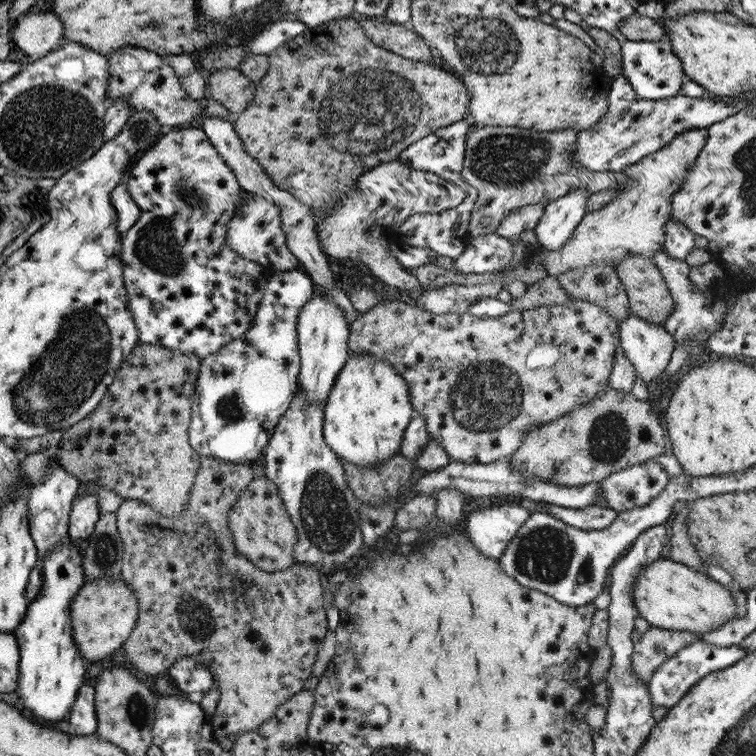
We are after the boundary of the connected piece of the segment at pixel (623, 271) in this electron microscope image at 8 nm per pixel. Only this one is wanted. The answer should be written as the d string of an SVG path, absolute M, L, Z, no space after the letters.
M627 255L615 266L615 274L623 283L627 293L630 314L641 320L647 320L651 324L663 325L665 318L668 318L669 314L673 312L673 300L652 259L641 255Z

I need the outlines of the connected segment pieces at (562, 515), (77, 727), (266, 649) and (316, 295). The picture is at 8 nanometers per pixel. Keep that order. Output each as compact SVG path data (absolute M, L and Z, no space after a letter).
M547 504L543 506L543 513L552 518L559 519L563 524L585 531L598 531L607 528L616 518L617 513L609 508L601 508L597 505L584 508L562 508Z
M83 683L77 690L75 700L68 708L66 720L75 736L89 736L94 734L97 726L97 717L94 707L94 688Z
M202 457L200 466L194 476L192 486L188 494L188 500L184 512L179 516L161 516L149 509L148 505L137 500L124 500L114 512L115 529L121 537L123 543L123 554L121 557L120 578L131 588L133 596L137 598L138 615L136 624L129 636L124 640L124 645L120 649L119 660L130 669L135 668L137 672L148 676L159 676L173 661L179 657L193 655L197 657L198 664L204 664L213 673L213 684L219 691L215 710L210 719L212 733L215 738L229 736L229 734L239 735L241 732L249 732L253 728L259 728L265 720L273 716L273 712L281 706L290 696L303 690L305 680L312 676L311 668L317 654L317 648L321 645L323 636L327 632L327 619L323 608L322 586L319 582L319 572L314 567L309 567L303 563L294 563L289 568L281 571L262 571L251 564L245 557L242 557L236 550L231 538L231 532L227 526L227 515L230 508L235 503L241 491L253 479L253 470L248 463L232 463L213 457Z
M317 287L313 288L309 300L299 308L296 320L299 356L297 383L305 404L318 405L321 408L325 405L329 390L333 388L337 374L348 358L349 324L341 310L333 302L329 302Z

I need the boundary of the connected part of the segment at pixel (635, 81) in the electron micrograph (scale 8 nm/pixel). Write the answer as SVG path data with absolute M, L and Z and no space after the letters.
M622 39L619 50L622 56L621 72L635 94L643 100L659 100L677 94L681 83L687 79L679 59L671 52L669 42L664 39L660 41Z

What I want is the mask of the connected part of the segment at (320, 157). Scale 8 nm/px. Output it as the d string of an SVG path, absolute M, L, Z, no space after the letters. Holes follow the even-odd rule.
M350 16L333 18L329 23L321 24L317 27L307 27L305 32L294 38L285 39L281 48L271 51L267 55L269 60L267 72L255 84L251 102L243 111L238 113L237 119L233 122L233 128L242 142L242 149L255 160L256 164L259 164L259 167L269 176L269 180L273 181L275 186L285 190L285 192L289 192L295 200L303 202L305 206L309 206L309 212L311 212L314 222L325 220L325 216L327 216L325 212L331 210L337 204L337 200L341 200L341 194L345 194L345 192L355 188L355 180L357 180L357 176L361 176L361 173L376 168L379 164L395 160L403 148L431 134L433 131L449 126L449 124L453 124L458 120L468 119L469 91L465 89L465 85L461 83L453 72L444 68L438 61L435 63L411 62L409 59L397 56L397 54L373 44L371 40L365 37L358 23ZM299 172L305 174L303 176L305 178L303 186L301 188L293 188L291 180Z

